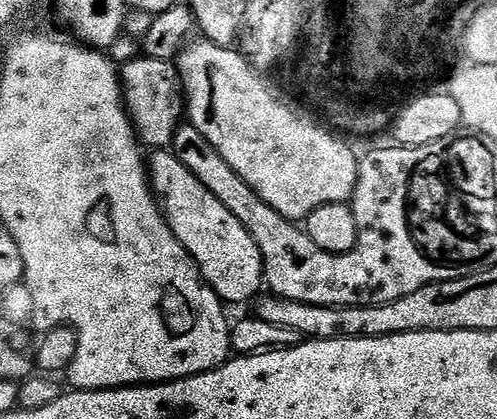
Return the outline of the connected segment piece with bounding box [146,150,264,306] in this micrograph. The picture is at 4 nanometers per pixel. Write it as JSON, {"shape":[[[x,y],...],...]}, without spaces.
{"shape":[[[171,150],[153,151],[147,157],[146,167],[148,186],[164,221],[174,230],[174,238],[182,242],[190,258],[194,258],[204,281],[220,295],[225,305],[255,301],[264,284],[264,259],[246,226],[242,226],[206,186],[202,186],[197,176],[178,162]]]}

